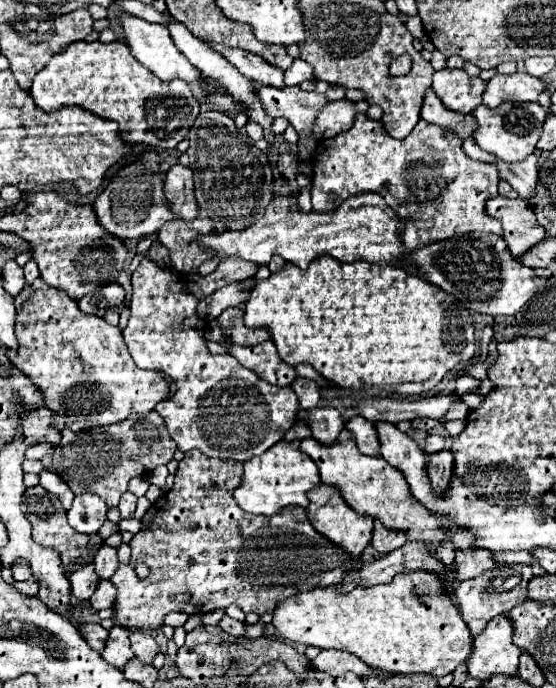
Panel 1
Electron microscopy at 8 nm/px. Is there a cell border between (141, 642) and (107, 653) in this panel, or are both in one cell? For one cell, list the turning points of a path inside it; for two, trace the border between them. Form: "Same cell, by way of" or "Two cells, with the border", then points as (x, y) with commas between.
Two cells, with the border (131, 629), (129, 633), (129, 641), (131, 644), (131, 649), (134, 653), (134, 658)

